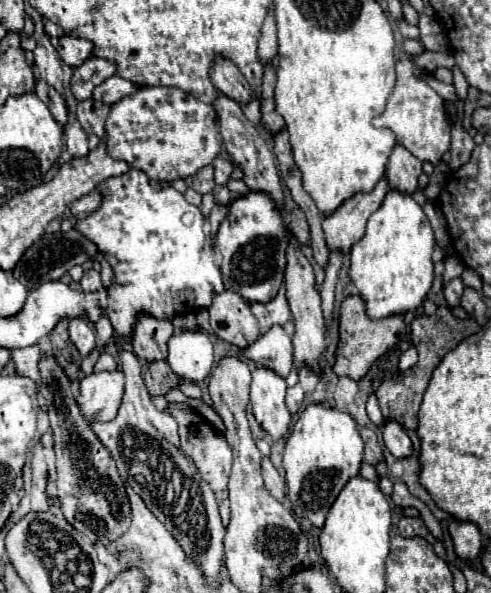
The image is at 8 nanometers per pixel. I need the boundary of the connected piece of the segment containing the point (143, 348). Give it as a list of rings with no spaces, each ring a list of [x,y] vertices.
[[[139,314],[131,334],[131,346],[141,360],[165,360],[167,340],[173,336],[173,332],[175,330],[171,320],[159,320],[149,314]]]

